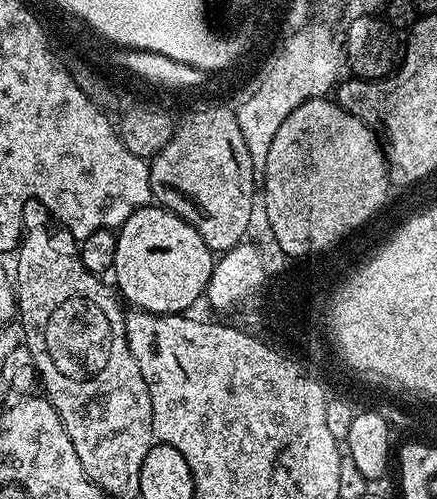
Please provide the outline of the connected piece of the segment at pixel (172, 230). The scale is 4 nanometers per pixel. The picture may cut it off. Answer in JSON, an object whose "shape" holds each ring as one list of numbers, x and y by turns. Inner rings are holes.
{"shape":[[152,203,146,205,144,209,133,211,133,215,129,215,129,219,125,219,125,223,120,225,117,230,117,255,115,256,115,268,113,270,113,278,119,284,118,292,123,292,122,300,124,302,132,301,130,304,136,309,144,309,147,313,182,313,186,314,187,309,195,300,202,298,207,292,207,284,211,278,211,273,215,270,216,258,211,252,211,248,203,242,201,235,197,235,197,231,189,223,185,223,185,219,178,217,176,213,170,213,168,209,160,207,158,204]]}

